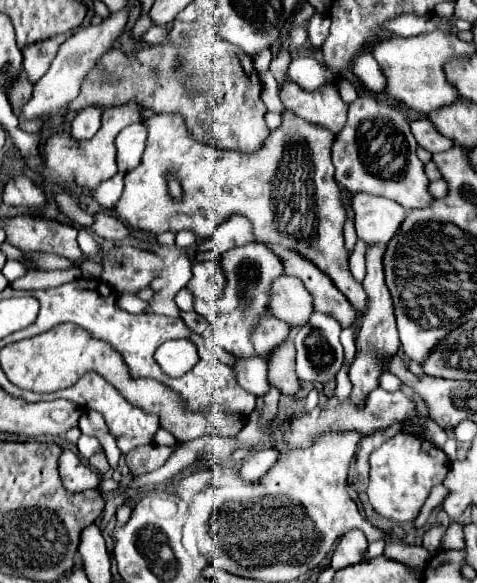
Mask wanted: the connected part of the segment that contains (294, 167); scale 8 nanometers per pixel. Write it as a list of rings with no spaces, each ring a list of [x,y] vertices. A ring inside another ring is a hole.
[[[285,108],[283,122],[279,128],[275,128],[265,144],[253,152],[253,154],[241,154],[237,150],[213,150],[213,146],[201,144],[189,136],[189,128],[185,128],[185,122],[177,114],[153,114],[143,120],[147,128],[147,146],[143,152],[141,164],[125,176],[125,190],[121,200],[117,202],[117,216],[133,226],[135,230],[143,230],[147,234],[159,236],[167,230],[181,232],[191,230],[199,240],[207,240],[215,228],[225,222],[233,214],[241,214],[249,218],[253,224],[253,234],[263,244],[279,244],[285,246],[301,256],[305,256],[309,262],[313,262],[321,272],[325,272],[333,284],[345,294],[345,298],[353,304],[357,312],[365,310],[365,290],[361,282],[357,282],[347,264],[347,252],[343,246],[343,224],[345,224],[345,208],[341,204],[341,190],[333,178],[333,162],[331,162],[331,144],[335,134],[309,124],[301,120],[299,116],[293,116]],[[173,172],[179,178],[179,184],[189,198],[189,214],[179,214],[179,204],[169,200],[167,196],[167,174]]]

